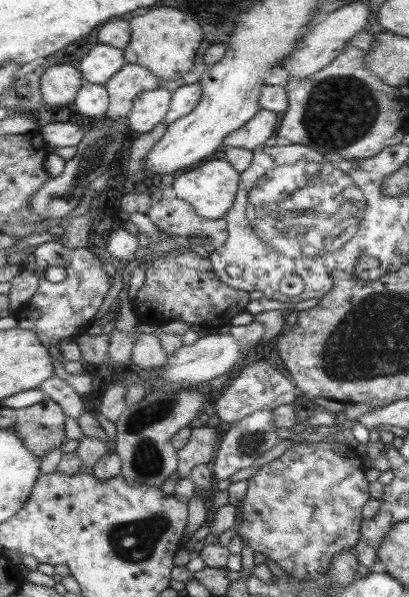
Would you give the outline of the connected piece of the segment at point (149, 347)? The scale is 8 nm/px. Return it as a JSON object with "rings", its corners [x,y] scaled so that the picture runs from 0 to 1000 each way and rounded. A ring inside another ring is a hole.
{"rings":[[[381,558],[335,559],[333,581],[313,615],[340,618],[389,616],[408,605],[408,591],[399,586]]]}

